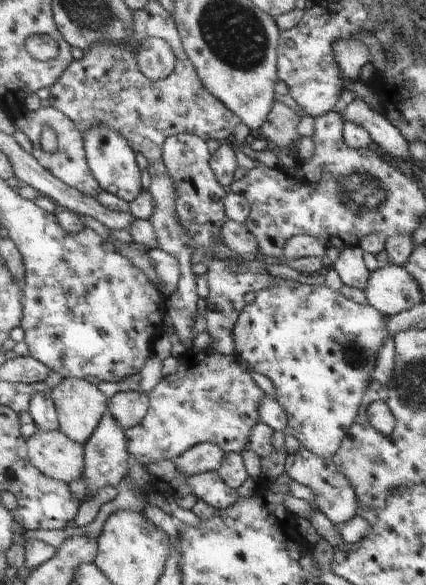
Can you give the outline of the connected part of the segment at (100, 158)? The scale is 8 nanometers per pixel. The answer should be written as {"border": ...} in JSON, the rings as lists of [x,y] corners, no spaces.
{"border":[[[93,125],[83,133],[83,137],[85,137],[85,151],[87,151],[91,173],[97,177],[103,191],[115,193],[129,203],[139,199],[139,195],[143,193],[141,169],[135,161],[137,151],[129,145],[129,139],[125,139],[125,135],[121,131],[109,127],[109,125]]]}

